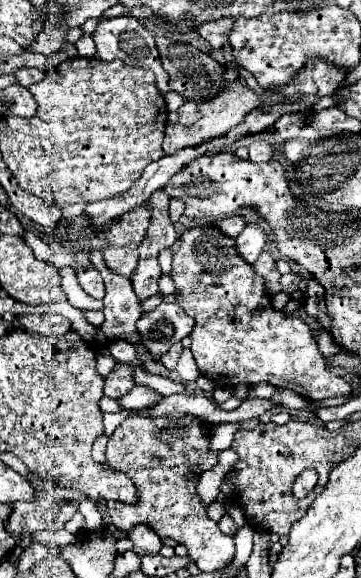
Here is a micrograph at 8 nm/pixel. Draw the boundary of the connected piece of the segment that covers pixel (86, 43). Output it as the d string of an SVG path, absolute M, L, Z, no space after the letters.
M84 34L78 42L76 42L76 50L78 50L78 56L82 58L92 58L96 54L96 46L94 46L94 40L90 34Z

